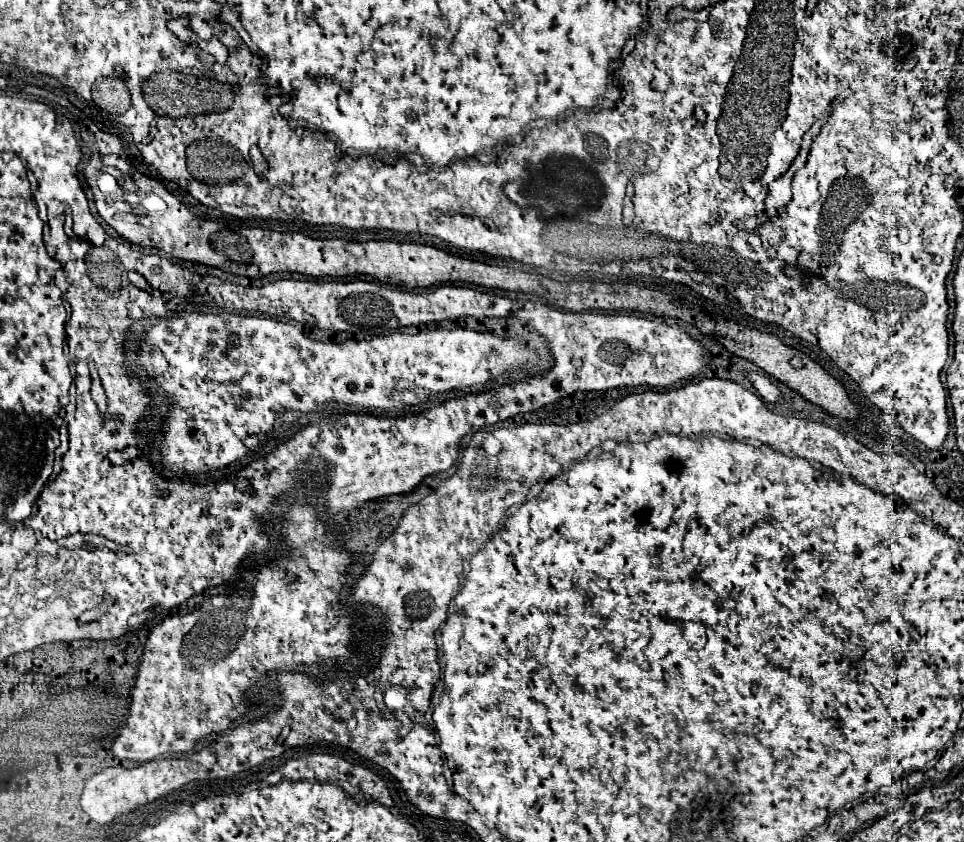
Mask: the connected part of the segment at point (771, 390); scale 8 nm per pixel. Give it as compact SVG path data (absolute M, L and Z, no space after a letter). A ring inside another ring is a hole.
M752 375L752 383L754 383L756 391L760 393L760 397L762 397L764 401L774 403L774 401L780 397L778 387L776 387L776 385L774 385L768 377L762 377L762 375Z

